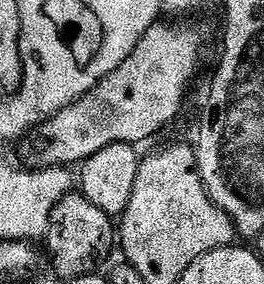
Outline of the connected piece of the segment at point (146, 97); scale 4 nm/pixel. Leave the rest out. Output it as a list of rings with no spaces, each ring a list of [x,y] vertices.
[[[159,21],[153,23],[140,37],[136,49],[108,77],[96,84],[84,97],[80,97],[72,105],[60,109],[60,113],[51,115],[39,127],[34,127],[17,144],[16,151],[22,154],[21,162],[31,169],[43,167],[73,168],[80,165],[92,153],[100,153],[108,145],[117,143],[132,143],[142,145],[145,139],[158,135],[178,114],[186,103],[186,94],[202,67],[202,35],[190,24],[190,21]]]

